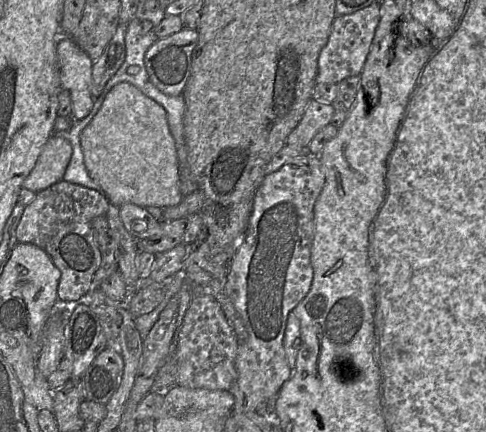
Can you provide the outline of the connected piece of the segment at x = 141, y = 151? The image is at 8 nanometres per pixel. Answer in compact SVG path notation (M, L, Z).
M120 82L106 94L101 108L82 130L80 144L87 171L101 187L110 204L120 207L132 203L143 208L166 208L176 206L182 200L177 148L169 128L167 112L163 106L145 96L133 84Z

